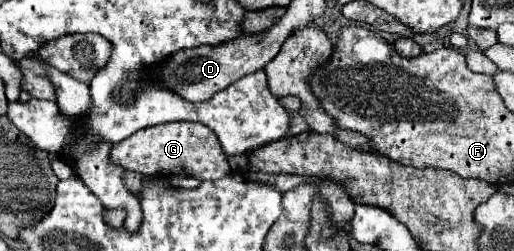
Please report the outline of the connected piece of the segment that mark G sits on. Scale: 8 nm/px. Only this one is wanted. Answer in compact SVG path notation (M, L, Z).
M171 122L143 128L111 150L111 160L131 172L145 176L173 176L187 174L197 180L219 180L231 172L227 156L223 154L213 130L195 122Z

